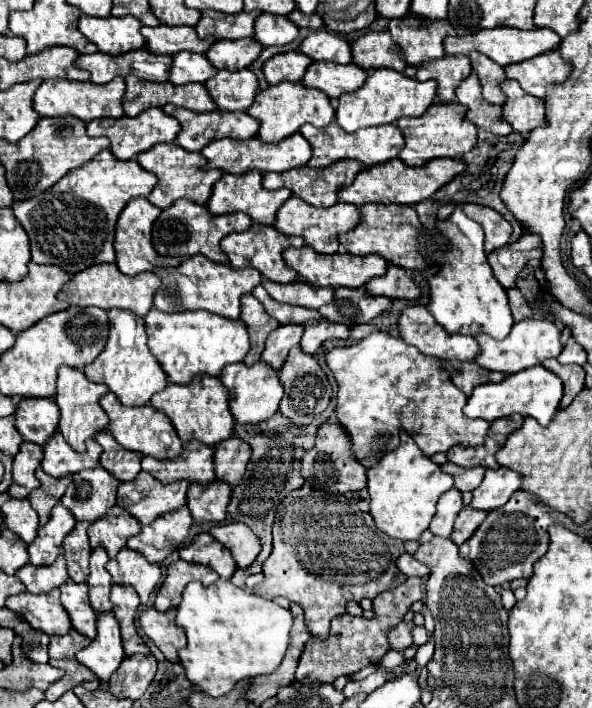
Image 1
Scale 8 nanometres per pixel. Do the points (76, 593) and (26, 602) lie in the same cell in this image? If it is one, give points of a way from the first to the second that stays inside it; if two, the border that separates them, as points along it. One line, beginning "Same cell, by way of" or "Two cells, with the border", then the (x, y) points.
Two cells, with the border (58, 588), (60, 590), (61, 602), (63, 603), (65, 610), (67, 610), (68, 612), (68, 617), (71, 619), (72, 627)

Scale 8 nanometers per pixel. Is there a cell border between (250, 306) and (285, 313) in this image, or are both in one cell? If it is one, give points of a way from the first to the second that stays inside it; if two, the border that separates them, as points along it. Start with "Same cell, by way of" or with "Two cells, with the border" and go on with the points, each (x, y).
Two cells, with the border (252, 293), (263, 304), (267, 314), (276, 318), (280, 325)

